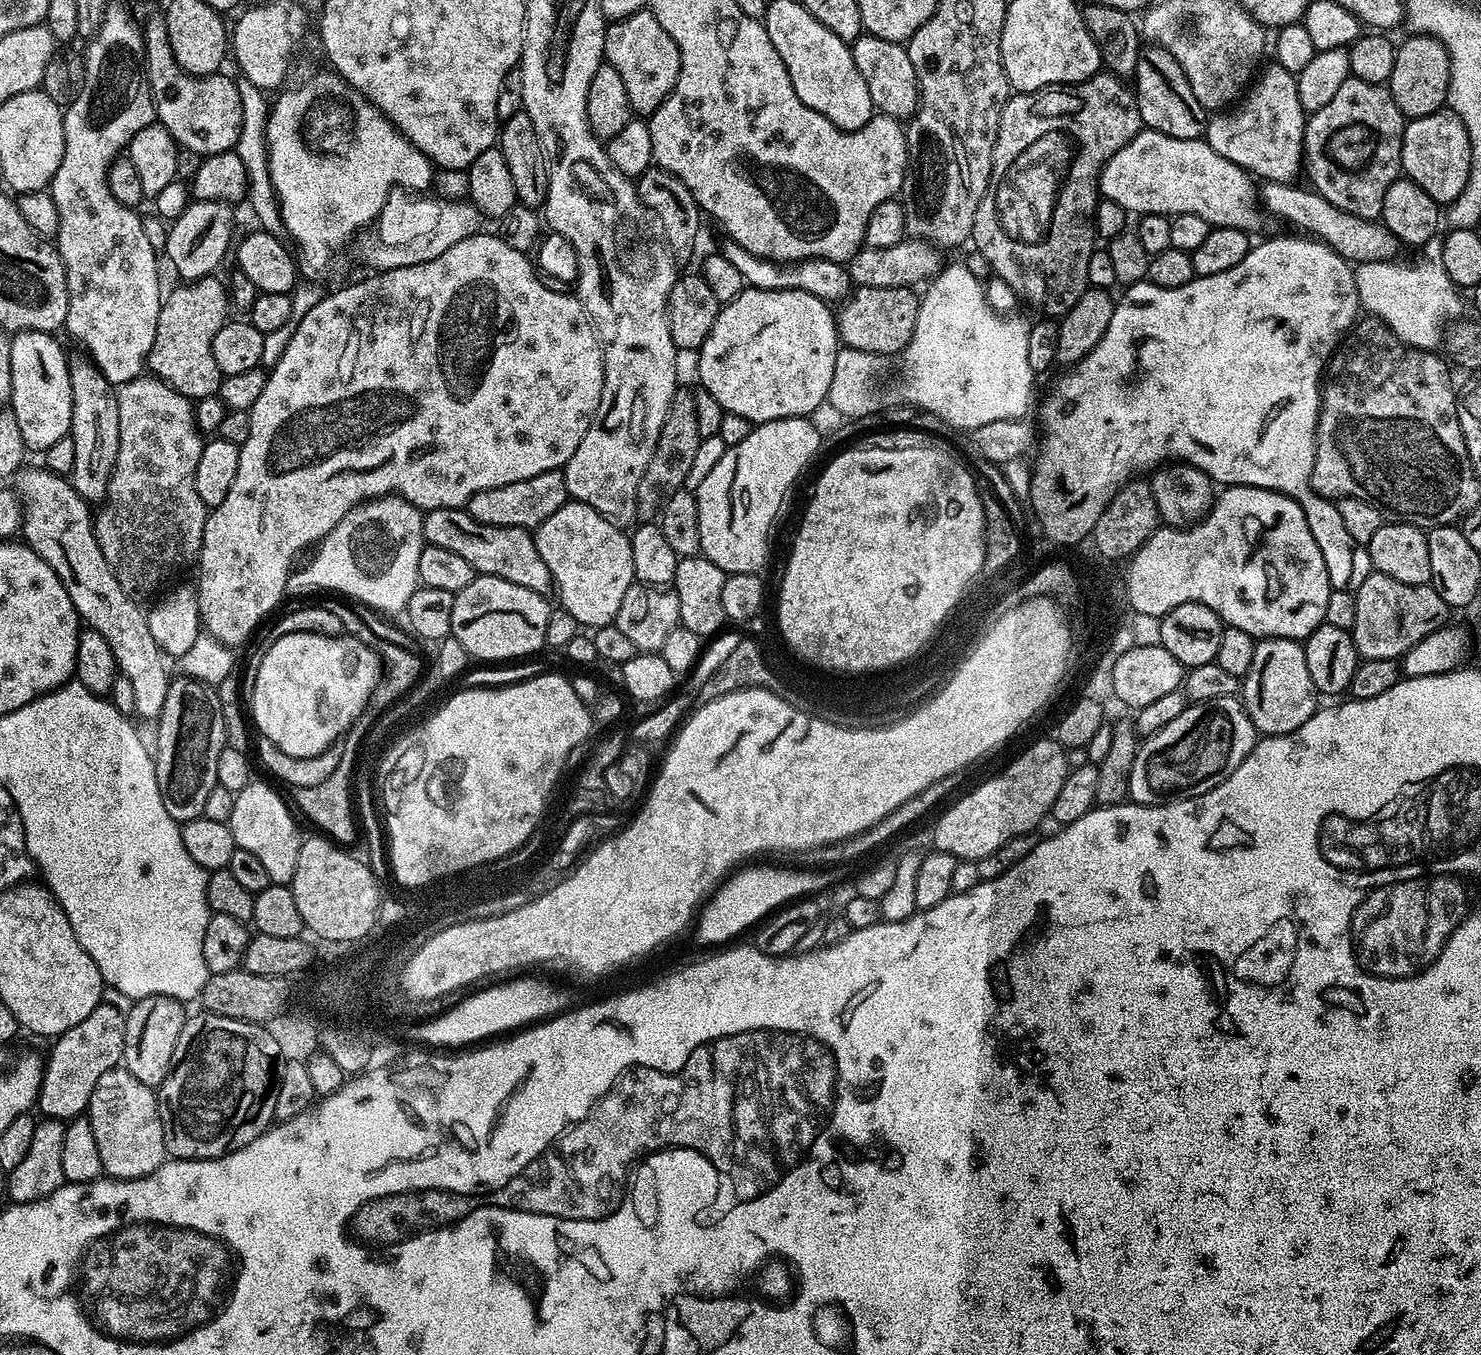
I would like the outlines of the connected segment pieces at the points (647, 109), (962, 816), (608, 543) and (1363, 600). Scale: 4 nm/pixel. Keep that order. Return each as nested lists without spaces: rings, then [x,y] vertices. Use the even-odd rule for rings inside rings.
[[[650,10],[635,12],[621,20],[613,20],[604,30],[604,60],[618,70],[633,113],[651,114],[662,106],[678,82],[680,47],[662,30],[658,18]]]
[[[1055,739],[1040,740],[1032,744],[1001,776],[988,780],[977,786],[973,792],[956,800],[936,820],[932,828],[932,840],[935,851],[955,856],[957,860],[981,860],[986,854],[994,854],[1002,842],[1010,842],[1010,838],[1021,836],[1039,829],[1040,819],[1047,817],[1054,806],[1054,798],[1058,798],[1058,790],[1062,790],[1062,782],[1068,777],[1068,754]]]
[[[569,502],[563,504],[558,510],[554,510],[554,514],[550,514],[550,518],[546,518],[546,522],[542,522],[535,528],[534,535],[536,537],[536,545],[538,546],[538,554],[542,554],[542,562],[546,562],[546,570],[550,570],[550,574],[552,575],[555,595],[560,595],[560,600],[558,600],[559,607],[570,610],[570,614],[574,614],[574,618],[578,618],[581,626],[588,630],[605,628],[606,625],[613,623],[618,614],[618,608],[622,606],[622,598],[626,598],[626,592],[630,590],[630,586],[636,580],[631,535],[621,525],[613,524],[612,521],[608,520],[602,514],[598,514],[598,510],[594,510],[590,506],[579,502]]]
[[[1374,570],[1355,593],[1358,610],[1350,631],[1361,660],[1399,661],[1410,650],[1410,646],[1422,642],[1422,638],[1449,623],[1448,604],[1442,602],[1442,594],[1438,594],[1431,583],[1398,582],[1398,578],[1390,578],[1390,574]]]

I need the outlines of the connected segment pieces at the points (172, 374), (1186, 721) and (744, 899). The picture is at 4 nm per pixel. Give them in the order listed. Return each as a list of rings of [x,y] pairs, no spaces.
[[[215,275],[203,276],[200,280],[189,280],[177,283],[177,288],[172,293],[163,297],[158,314],[158,330],[154,334],[154,346],[148,355],[147,371],[162,382],[166,382],[174,390],[195,402],[215,396],[220,391],[221,375],[218,362],[214,362],[214,334],[222,330],[222,326],[230,316],[230,301],[228,289],[223,279],[216,280]]]
[[[1236,696],[1214,698],[1201,704],[1192,702],[1167,726],[1162,726],[1158,734],[1143,737],[1138,754],[1134,758],[1134,770],[1130,770],[1129,797],[1137,804],[1169,804],[1172,800],[1195,800],[1196,797],[1214,790],[1241,762],[1248,757],[1256,744],[1258,733],[1250,722],[1248,712]]]
[[[746,866],[727,877],[705,903],[697,919],[697,942],[702,946],[713,948],[729,943],[740,932],[761,923],[772,912],[779,911],[790,903],[799,899],[817,895],[842,876],[838,868],[805,868],[806,870],[790,870],[788,868],[774,868],[772,866]]]

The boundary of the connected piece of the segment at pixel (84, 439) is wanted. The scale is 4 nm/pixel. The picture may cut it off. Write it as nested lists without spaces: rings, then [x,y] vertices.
[[[82,360],[78,363],[73,361],[70,366],[71,386],[71,430],[69,436],[74,442],[74,466],[70,483],[73,489],[84,500],[95,504],[96,501],[103,501],[109,490],[112,481],[113,470],[116,467],[118,452],[118,402],[115,387],[109,382],[105,375],[96,368],[91,361]]]

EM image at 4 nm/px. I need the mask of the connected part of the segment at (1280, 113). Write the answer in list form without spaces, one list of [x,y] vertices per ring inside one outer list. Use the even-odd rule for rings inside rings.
[[[1275,62],[1269,64],[1268,73],[1260,81],[1257,79],[1247,89],[1246,95],[1239,103],[1227,110],[1217,111],[1213,115],[1216,117],[1213,120],[1211,117],[1207,121],[1206,139],[1211,148],[1218,150],[1218,154],[1222,154],[1222,158],[1230,158],[1230,162],[1234,162],[1240,168],[1245,168],[1253,177],[1259,178],[1261,176],[1261,181],[1264,182],[1273,180],[1274,182],[1291,184],[1297,179],[1296,175],[1301,175],[1302,172],[1306,113],[1302,102],[1298,100],[1295,75],[1286,71],[1281,64]]]

